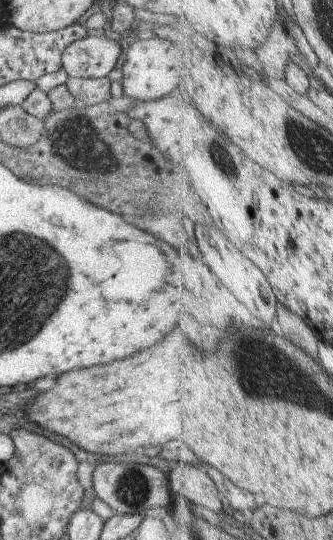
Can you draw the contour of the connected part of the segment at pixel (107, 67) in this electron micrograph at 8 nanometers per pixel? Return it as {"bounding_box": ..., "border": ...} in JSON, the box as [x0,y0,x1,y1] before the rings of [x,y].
{"bounding_box":[61,36,118,77],"border":[[[86,36],[71,42],[61,54],[61,68],[68,77],[106,77],[118,60],[117,41],[102,36]]]}

